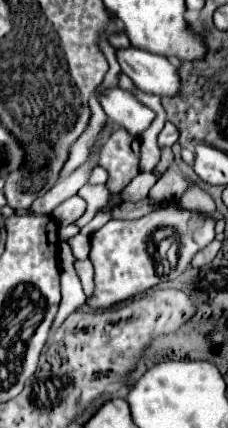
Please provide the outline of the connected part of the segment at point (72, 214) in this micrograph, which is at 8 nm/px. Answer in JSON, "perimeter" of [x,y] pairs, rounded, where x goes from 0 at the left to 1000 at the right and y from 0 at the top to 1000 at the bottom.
{"perimeter":[[[351,456],[307,460],[298,470],[281,470],[263,484],[246,484],[246,516],[281,530],[281,526],[316,526],[333,521],[377,493],[377,474]]]}

